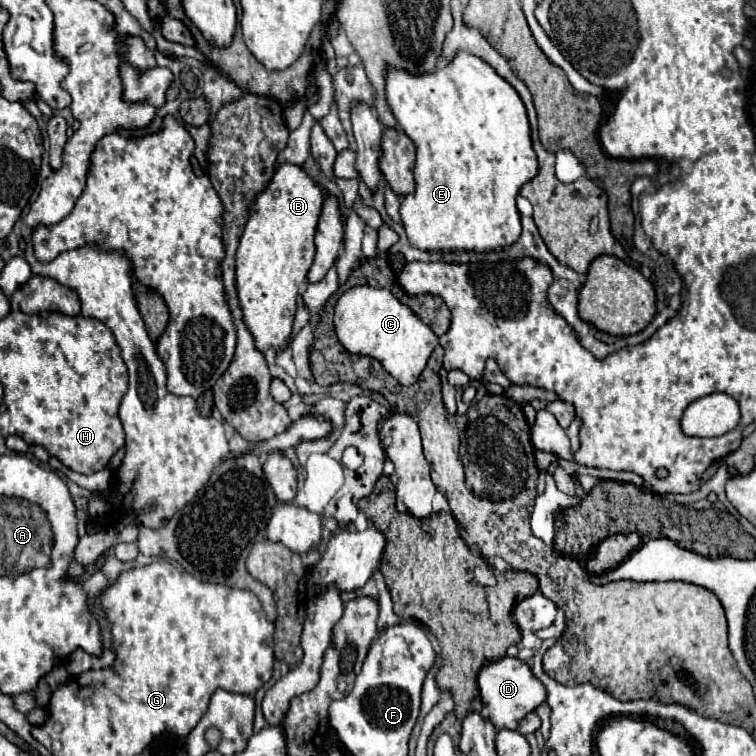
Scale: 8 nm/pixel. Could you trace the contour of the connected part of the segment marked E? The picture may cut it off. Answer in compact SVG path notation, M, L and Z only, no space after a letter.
M458 50L458 54L450 62L446 62L444 66L436 66L432 72L414 74L410 70L386 66L386 98L388 98L388 104L390 104L396 120L398 120L398 126L416 144L416 168L414 168L416 192L408 194L400 206L402 222L404 222L410 244L420 250L476 250L476 252L484 252L484 250L504 248L504 246L510 246L512 242L516 242L520 236L520 230L522 230L520 228L520 212L516 208L516 196L518 196L520 188L538 174L538 162L536 162L536 154L534 154L532 140L530 140L530 124L528 124L526 108L524 108L518 92L488 62L484 62L476 54L470 54L468 50Z

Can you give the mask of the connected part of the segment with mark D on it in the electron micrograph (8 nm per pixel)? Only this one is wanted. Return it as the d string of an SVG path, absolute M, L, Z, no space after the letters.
M510 656L488 662L478 672L478 688L480 688L480 696L482 696L482 712L480 714L492 718L496 730L502 730L502 728L514 730L528 712L536 710L536 706L540 706L546 700L546 690L536 680L536 676L528 668L528 664L524 664L518 658L510 658Z

